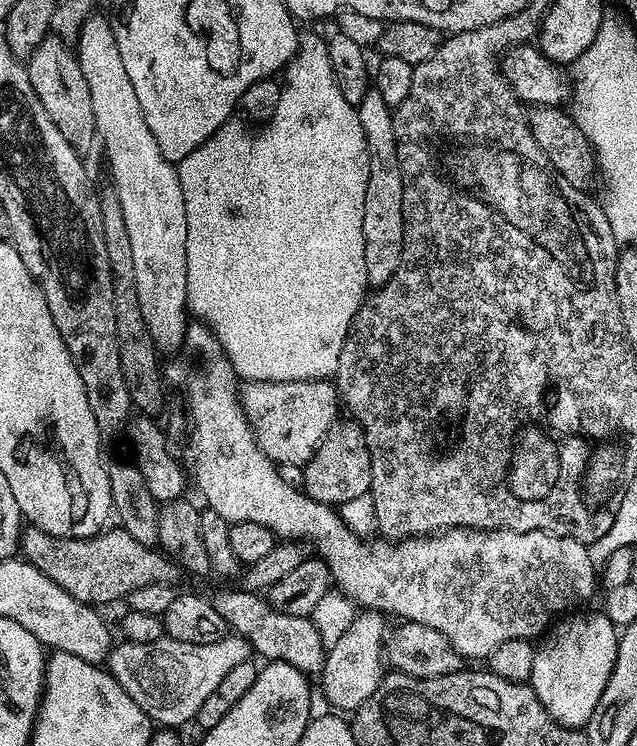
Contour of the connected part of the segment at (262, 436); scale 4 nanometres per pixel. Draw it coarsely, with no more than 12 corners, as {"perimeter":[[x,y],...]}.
{"perimeter":[[327,380],[239,385],[256,444],[304,467],[337,423]]}

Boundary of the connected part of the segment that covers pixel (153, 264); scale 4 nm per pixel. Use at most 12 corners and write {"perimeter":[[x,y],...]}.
{"perimeter":[[107,15],[74,41],[126,218],[142,318],[190,323],[186,202]]}

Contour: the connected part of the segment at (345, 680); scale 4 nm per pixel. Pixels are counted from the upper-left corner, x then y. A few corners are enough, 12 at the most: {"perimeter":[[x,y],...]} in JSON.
{"perimeter":[[361,611],[332,648],[325,698],[344,714],[386,674],[386,616]]}

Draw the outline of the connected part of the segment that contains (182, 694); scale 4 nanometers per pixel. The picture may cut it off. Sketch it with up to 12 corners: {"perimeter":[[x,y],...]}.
{"perimeter":[[247,640],[120,642],[106,667],[160,726],[253,655]]}

